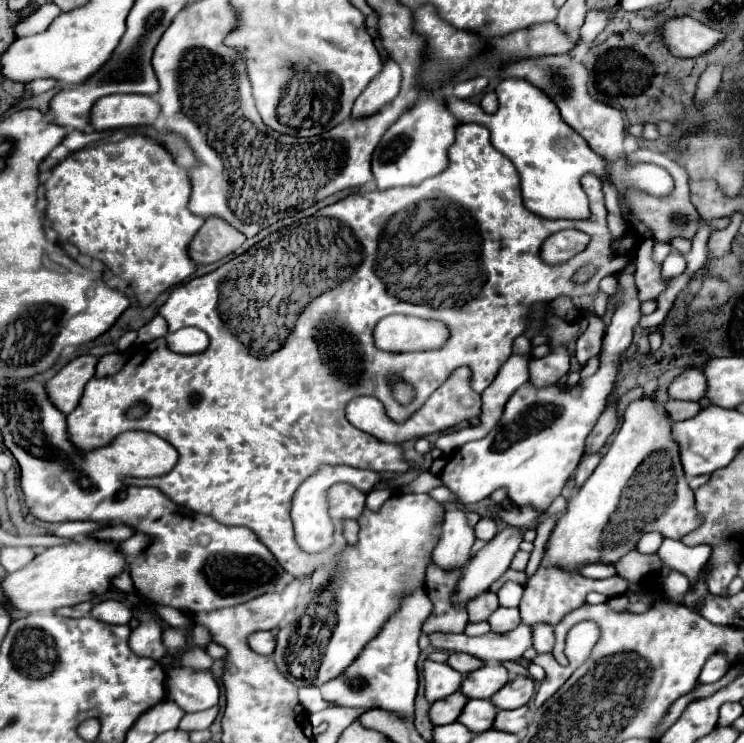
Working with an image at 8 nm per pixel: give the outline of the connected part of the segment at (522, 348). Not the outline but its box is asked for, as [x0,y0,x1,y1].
[514,336,532,358]

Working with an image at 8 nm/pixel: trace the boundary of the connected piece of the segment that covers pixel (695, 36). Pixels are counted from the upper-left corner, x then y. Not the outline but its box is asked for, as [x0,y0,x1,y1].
[660,18,726,58]

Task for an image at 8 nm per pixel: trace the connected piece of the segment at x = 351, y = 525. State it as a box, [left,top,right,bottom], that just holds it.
[344,520,358,544]

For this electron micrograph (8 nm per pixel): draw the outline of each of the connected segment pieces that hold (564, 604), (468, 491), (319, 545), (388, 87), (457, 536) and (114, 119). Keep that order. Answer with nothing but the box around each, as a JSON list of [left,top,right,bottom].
[[520,564,628,624],[440,274,642,512],[292,466,382,554],[350,60,402,118],[432,508,476,570],[90,94,160,130]]

